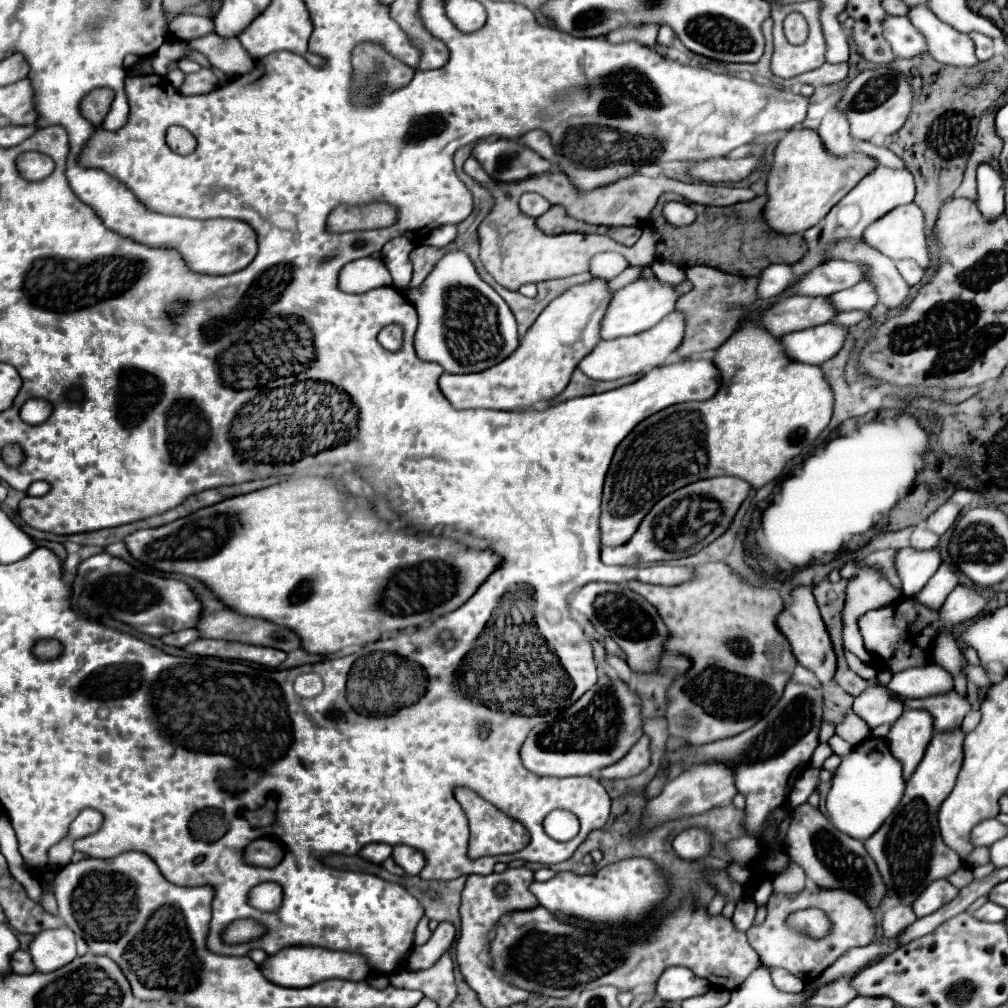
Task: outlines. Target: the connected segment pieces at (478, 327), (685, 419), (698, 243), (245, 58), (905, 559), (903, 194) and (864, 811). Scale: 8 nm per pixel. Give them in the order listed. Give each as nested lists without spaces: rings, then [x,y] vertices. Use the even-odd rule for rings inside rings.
[[[461,250],[445,254],[425,282],[417,288],[407,288],[405,296],[419,314],[419,330],[415,332],[417,356],[441,364],[449,374],[487,370],[503,362],[519,346],[513,312],[505,300],[479,278],[473,262]],[[469,294],[475,294],[475,302],[471,302]]]
[[[747,324],[743,330],[735,332],[721,348],[715,350],[715,366],[721,374],[721,386],[715,396],[703,402],[683,402],[669,406],[643,422],[639,422],[629,436],[617,446],[611,460],[603,504],[601,504],[601,546],[625,544],[647,512],[667,494],[715,476],[739,476],[753,488],[769,484],[781,474],[785,462],[799,456],[803,448],[811,446],[815,438],[829,424],[833,414],[833,392],[823,380],[819,366],[809,366],[785,358],[781,344],[769,332]]]
[[[663,194],[657,200],[657,206],[653,208],[651,218],[649,218],[649,224],[653,226],[653,230],[661,234],[661,240],[655,252],[655,260],[659,262],[671,262],[681,268],[689,268],[701,262],[703,266],[713,266],[721,272],[749,278],[749,276],[757,276],[757,272],[761,272],[763,268],[775,262],[793,266],[807,252],[807,246],[801,236],[775,234],[765,224],[763,214],[761,214],[765,206],[765,196],[757,196],[751,202],[739,202],[727,208],[709,208],[709,206],[695,204],[697,220],[685,228],[669,226],[669,236],[667,236],[667,222],[661,214],[661,208],[669,200],[681,200],[681,198],[677,194]]]
[[[207,34],[199,40],[193,40],[191,46],[205,54],[215,68],[229,76],[247,74],[255,66],[255,60],[245,52],[237,38],[221,38],[217,34]]]
[[[903,548],[895,556],[895,568],[897,576],[901,578],[903,592],[905,594],[917,594],[927,580],[937,572],[941,564],[939,550],[929,550],[929,552],[917,552],[913,548]]]
[[[875,164],[873,172],[869,172],[869,176],[865,176],[861,180],[861,184],[857,184],[857,188],[853,188],[845,200],[841,200],[841,204],[837,204],[837,208],[833,208],[833,212],[829,212],[829,216],[825,216],[825,226],[823,226],[823,236],[821,236],[821,246],[825,242],[831,240],[839,240],[839,238],[861,238],[863,230],[877,218],[881,218],[883,214],[887,214],[889,210],[913,202],[915,198],[915,184],[913,184],[913,174],[907,168],[887,168],[881,164]]]
[[[869,736],[863,744],[857,744],[837,766],[827,794],[825,810],[835,828],[857,840],[867,840],[881,828],[889,814],[897,808],[905,792],[905,778],[899,760],[889,752],[885,738]]]

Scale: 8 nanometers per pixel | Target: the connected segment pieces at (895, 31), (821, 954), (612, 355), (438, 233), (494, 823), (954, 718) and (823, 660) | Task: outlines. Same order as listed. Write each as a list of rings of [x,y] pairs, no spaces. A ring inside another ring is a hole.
[[[887,16],[883,36],[891,44],[897,58],[917,58],[927,54],[925,36],[913,28],[907,16]]]
[[[803,890],[799,896],[795,898],[783,898],[783,896],[771,896],[767,902],[767,918],[761,926],[757,928],[749,928],[747,930],[747,938],[749,944],[755,948],[760,956],[761,962],[767,966],[777,966],[777,968],[785,968],[791,974],[811,982],[815,980],[829,964],[833,964],[845,950],[855,948],[855,946],[867,946],[873,942],[875,938],[875,918],[869,910],[869,906],[857,898],[851,892],[845,890]],[[801,908],[819,908],[823,910],[831,922],[831,934],[823,940],[811,940],[805,938],[803,934],[797,934],[793,930],[787,928],[785,918]]]
[[[671,312],[657,324],[657,328],[651,328],[649,332],[641,332],[637,336],[629,338],[617,338],[617,340],[601,340],[591,354],[587,354],[579,362],[579,370],[585,372],[593,380],[617,380],[623,376],[633,376],[639,372],[647,372],[655,366],[661,366],[667,356],[675,352],[679,342],[683,340],[683,328],[685,328],[685,318],[681,312]]]
[[[445,224],[445,226],[439,226],[435,228],[429,238],[427,238],[427,244],[429,246],[447,246],[449,242],[455,240],[455,234],[457,234],[457,228],[451,226],[451,224]]]
[[[467,788],[455,790],[455,798],[467,814],[470,830],[468,856],[471,860],[481,858],[481,856],[489,856],[489,854],[515,852],[525,846],[523,844],[523,826],[519,822],[513,822],[509,816],[505,816],[495,806],[491,806],[489,802],[485,802],[483,798],[479,798],[475,792],[471,792]]]
[[[955,692],[945,696],[931,696],[923,700],[905,700],[909,708],[927,708],[935,718],[935,732],[953,732],[961,726],[971,704]]]
[[[811,588],[793,590],[791,604],[777,618],[777,626],[785,634],[785,638],[789,640],[797,662],[801,666],[809,668],[811,672],[815,672],[815,676],[819,678],[821,684],[831,682],[833,676],[835,676],[835,670],[837,670],[837,656],[835,656],[835,650],[833,650],[833,642],[829,640],[829,632],[825,628],[825,622],[821,620],[817,602],[811,594]]]

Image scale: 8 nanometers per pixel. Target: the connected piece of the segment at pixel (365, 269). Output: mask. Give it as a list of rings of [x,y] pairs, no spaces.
[[[373,256],[353,260],[345,264],[345,268],[341,268],[339,272],[339,288],[347,294],[361,294],[389,284],[391,284],[389,270],[385,268],[383,260]]]

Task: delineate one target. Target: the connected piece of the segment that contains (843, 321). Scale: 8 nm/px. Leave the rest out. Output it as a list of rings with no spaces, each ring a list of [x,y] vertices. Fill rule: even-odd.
[[[843,312],[843,314],[837,314],[837,316],[833,316],[829,322],[831,324],[839,324],[839,326],[853,326],[853,324],[857,324],[857,322],[861,322],[863,318],[867,316],[867,312]]]

